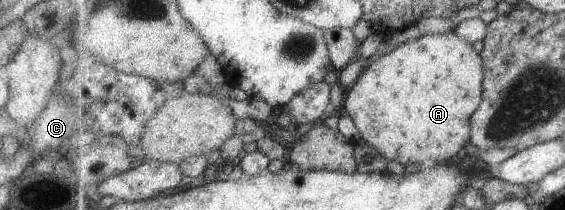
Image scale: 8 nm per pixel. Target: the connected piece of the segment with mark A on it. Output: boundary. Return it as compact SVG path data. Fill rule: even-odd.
M455 31L445 34L426 34L417 40L404 42L388 54L372 58L361 71L354 84L345 89L344 107L342 112L348 113L354 119L363 138L375 147L388 161L397 161L402 165L427 166L444 163L444 161L457 161L464 153L465 145L472 139L472 116L479 110L484 95L484 61L482 56L474 50L472 44Z

